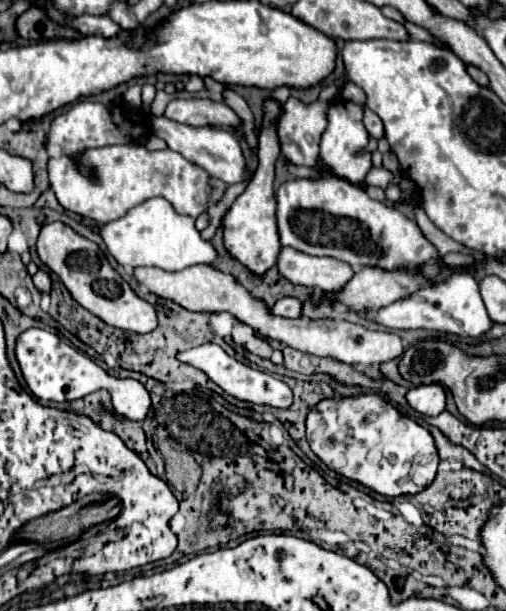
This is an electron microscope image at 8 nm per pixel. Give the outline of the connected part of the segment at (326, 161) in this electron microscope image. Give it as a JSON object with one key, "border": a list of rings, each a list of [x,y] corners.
{"border":[[[333,100],[331,110],[327,116],[329,124],[321,136],[321,164],[327,166],[335,176],[349,180],[351,184],[361,184],[365,174],[371,170],[371,154],[365,152],[369,134],[363,126],[363,108],[347,102],[347,100]]]}

